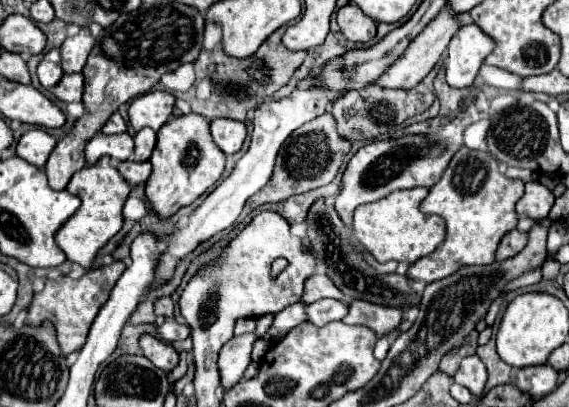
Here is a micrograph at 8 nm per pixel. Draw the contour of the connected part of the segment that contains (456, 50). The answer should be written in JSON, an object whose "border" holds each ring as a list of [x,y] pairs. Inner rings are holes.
{"border":[[[462,26],[448,44],[446,82],[454,88],[468,88],[492,48],[494,44],[478,26]]]}

